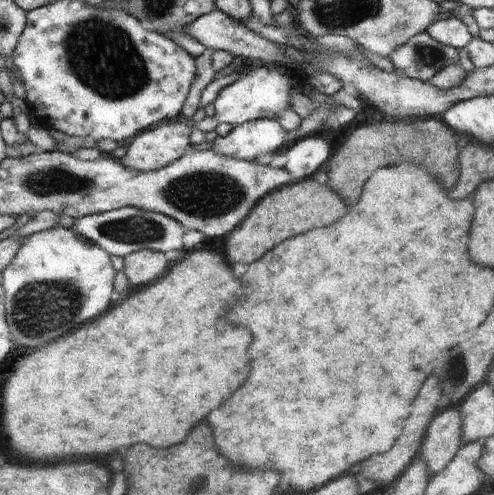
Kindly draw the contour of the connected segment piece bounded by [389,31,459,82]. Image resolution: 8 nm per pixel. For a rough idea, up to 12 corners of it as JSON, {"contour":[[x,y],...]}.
{"contour":[[426,31],[389,54],[398,74],[434,78],[458,50]]}

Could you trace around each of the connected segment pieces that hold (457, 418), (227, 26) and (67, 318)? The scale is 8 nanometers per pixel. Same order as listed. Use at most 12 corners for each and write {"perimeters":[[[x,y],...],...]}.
{"perimeters":[[[446,405],[423,440],[432,475],[443,470],[464,445],[463,416]],[[219,9],[188,32],[208,49],[274,65],[277,43]],[[74,227],[2,272],[17,342],[40,350],[112,306],[110,253]]]}

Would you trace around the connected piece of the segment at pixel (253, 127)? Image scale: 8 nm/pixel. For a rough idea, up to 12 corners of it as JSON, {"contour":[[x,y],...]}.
{"contour":[[258,118],[218,136],[214,150],[243,161],[284,151],[275,118]]}

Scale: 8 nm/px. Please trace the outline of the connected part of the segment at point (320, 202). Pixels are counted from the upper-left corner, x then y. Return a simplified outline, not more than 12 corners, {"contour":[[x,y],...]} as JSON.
{"contour":[[313,178],[276,189],[232,231],[226,258],[254,262],[282,240],[340,220]]}

